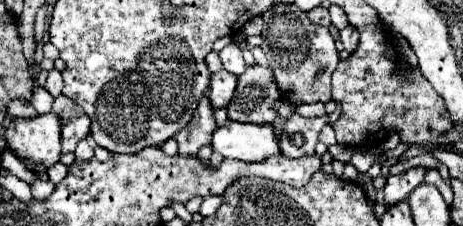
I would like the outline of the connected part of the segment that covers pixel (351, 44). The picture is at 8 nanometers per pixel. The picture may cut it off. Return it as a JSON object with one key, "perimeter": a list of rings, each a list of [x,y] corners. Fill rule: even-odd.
{"perimeter":[[[347,25],[343,31],[341,31],[341,43],[345,47],[345,51],[353,53],[357,49],[357,43],[359,43],[359,31],[351,25]]]}

